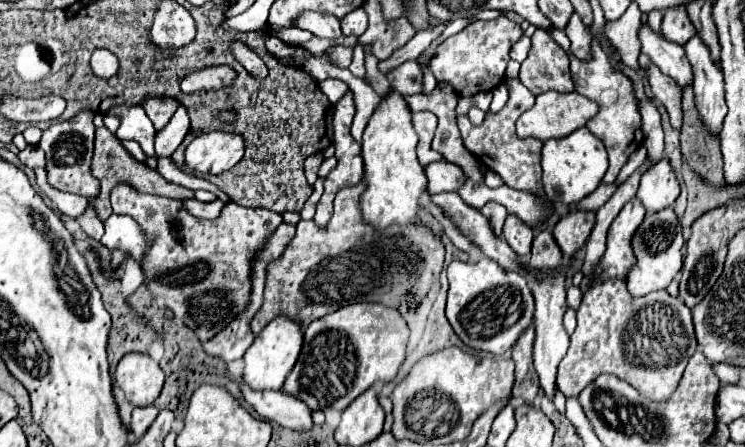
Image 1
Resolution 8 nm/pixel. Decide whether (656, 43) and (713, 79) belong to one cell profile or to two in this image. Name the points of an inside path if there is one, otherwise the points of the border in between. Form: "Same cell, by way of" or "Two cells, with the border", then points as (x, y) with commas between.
Two cells, with the border (683, 46), (683, 49), (685, 50), (685, 55), (687, 56), (687, 59), (689, 60), (689, 63), (692, 67), (692, 84)

